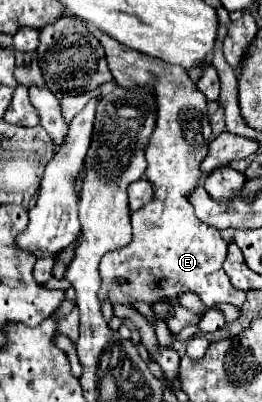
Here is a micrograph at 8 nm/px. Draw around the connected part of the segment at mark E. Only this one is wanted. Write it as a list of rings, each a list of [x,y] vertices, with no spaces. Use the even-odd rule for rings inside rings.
[[[94,31],[98,41],[106,49],[108,67],[114,75],[114,81],[122,87],[134,85],[152,85],[156,89],[156,131],[150,137],[146,147],[146,181],[152,185],[152,201],[142,209],[132,213],[132,229],[134,237],[130,245],[108,253],[100,263],[100,301],[108,299],[112,305],[122,303],[132,307],[136,301],[144,301],[150,307],[164,299],[170,305],[166,315],[166,325],[172,335],[178,335],[186,325],[196,325],[202,317],[194,311],[186,309],[178,297],[182,293],[194,293],[204,303],[204,311],[214,309],[218,303],[230,303],[234,307],[242,307],[246,301],[246,293],[236,289],[228,275],[222,269],[226,257],[226,243],[220,237],[216,227],[204,225],[192,211],[192,203],[188,201],[188,193],[200,183],[200,161],[204,153],[208,153],[210,139],[210,123],[206,115],[206,97],[200,93],[196,83],[186,75],[180,65],[168,65],[166,75],[142,75],[140,63],[120,63],[116,57],[116,41],[106,33]],[[116,279],[126,279],[126,285],[118,285]]]

